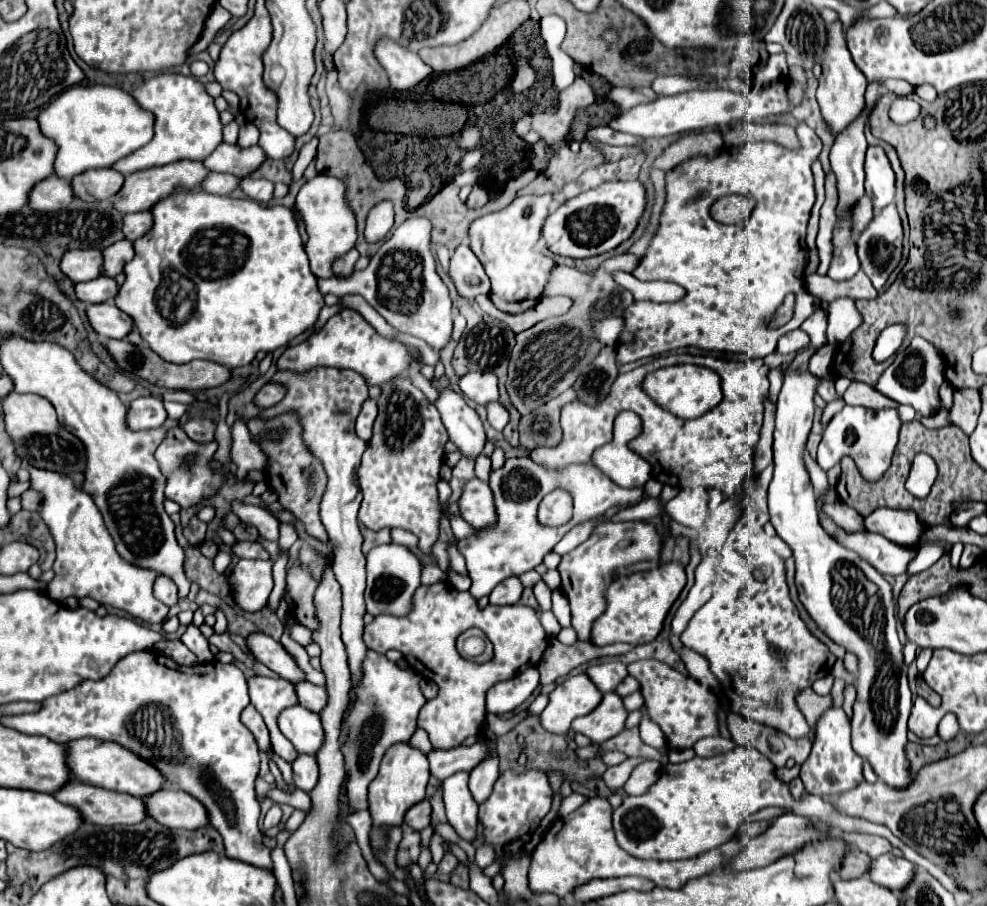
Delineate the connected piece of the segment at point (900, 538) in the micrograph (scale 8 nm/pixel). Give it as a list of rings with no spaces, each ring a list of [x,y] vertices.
[[[878,508],[870,516],[864,518],[864,526],[868,532],[882,534],[890,542],[900,542],[900,546],[912,546],[918,542],[922,534],[922,526],[914,512],[892,510],[892,508]]]

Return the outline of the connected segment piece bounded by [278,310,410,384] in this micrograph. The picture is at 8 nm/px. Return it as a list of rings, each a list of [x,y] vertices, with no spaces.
[[[342,310],[332,316],[320,330],[316,330],[308,340],[286,348],[278,360],[278,368],[284,370],[310,370],[314,366],[336,366],[352,368],[366,378],[368,384],[382,384],[402,374],[410,364],[408,350],[392,340],[382,338],[356,310]]]

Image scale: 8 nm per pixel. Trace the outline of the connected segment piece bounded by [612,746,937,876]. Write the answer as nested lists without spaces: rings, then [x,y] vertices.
[[[738,746],[732,752],[718,754],[714,758],[696,756],[682,764],[664,766],[660,778],[644,794],[626,796],[622,800],[622,804],[612,814],[612,822],[618,846],[630,856],[642,860],[686,860],[732,840],[746,818],[766,806],[778,806],[792,814],[816,818],[820,826],[834,828],[836,834],[862,830],[868,834],[884,836],[893,848],[899,848],[907,860],[916,864],[917,872],[926,872],[932,876],[935,872],[931,870],[932,867],[937,867],[894,834],[890,834],[890,830],[882,824],[848,818],[846,814],[836,812],[820,796],[806,794],[802,798],[794,798],[790,794],[790,784],[776,776],[776,766],[748,746]]]

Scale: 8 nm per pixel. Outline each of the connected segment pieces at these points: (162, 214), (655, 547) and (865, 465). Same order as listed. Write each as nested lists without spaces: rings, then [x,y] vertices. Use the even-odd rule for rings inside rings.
[[[174,192],[170,198],[160,200],[154,208],[154,228],[152,232],[148,232],[146,236],[142,236],[140,240],[134,242],[134,250],[136,256],[132,258],[132,262],[128,262],[124,266],[124,274],[126,274],[126,282],[120,286],[120,292],[116,296],[116,306],[120,310],[124,310],[126,314],[130,314],[134,318],[134,324],[142,336],[142,340],[164,360],[170,362],[192,362],[192,360],[210,360],[217,364],[222,364],[230,368],[242,367],[250,364],[256,358],[256,352],[264,350],[264,352],[272,352],[280,346],[286,346],[292,338],[296,338],[300,332],[304,332],[306,328],[314,326],[314,322],[318,320],[318,314],[324,306],[324,296],[320,294],[318,286],[316,286],[316,276],[310,272],[308,266],[308,254],[304,250],[304,242],[300,238],[298,232],[298,224],[294,220],[292,210],[284,208],[284,206],[262,206],[256,200],[240,200],[240,198],[230,198],[224,196],[224,202],[220,196],[208,194],[208,192]],[[212,228],[222,228],[224,232],[214,232],[214,234],[202,234],[202,230],[212,230]]]
[[[604,522],[594,534],[562,556],[558,572],[562,576],[562,592],[570,602],[572,626],[578,632],[580,642],[590,642],[590,632],[594,620],[606,610],[606,590],[614,580],[616,570],[628,568],[642,560],[660,560],[662,538],[656,528],[648,522]]]
[[[844,406],[824,428],[824,436],[818,446],[818,464],[822,470],[828,472],[844,456],[852,456],[863,478],[871,482],[877,481],[891,465],[900,428],[902,428],[902,420],[896,408],[868,410],[868,408],[858,408],[858,406]]]

